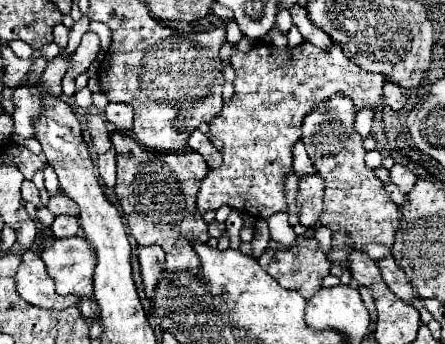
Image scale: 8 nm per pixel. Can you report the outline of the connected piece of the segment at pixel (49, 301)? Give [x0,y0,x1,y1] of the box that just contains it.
[17,250,79,310]

